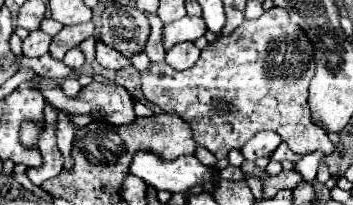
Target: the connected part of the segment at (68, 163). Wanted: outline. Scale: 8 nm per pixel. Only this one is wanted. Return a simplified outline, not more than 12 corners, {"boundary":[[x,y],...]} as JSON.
{"boundary":[[58,113],[58,149],[64,155],[64,171],[74,167],[74,125],[66,113]]}

